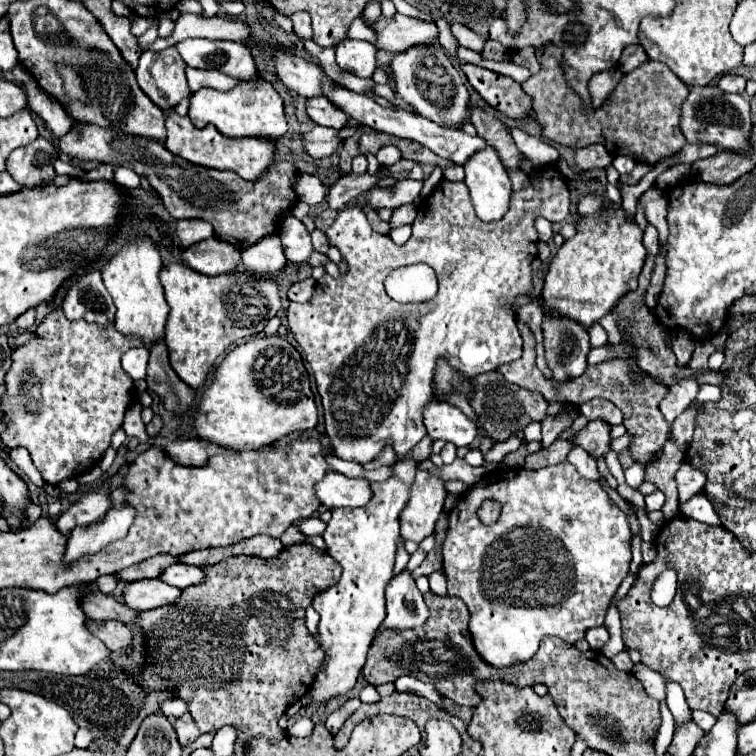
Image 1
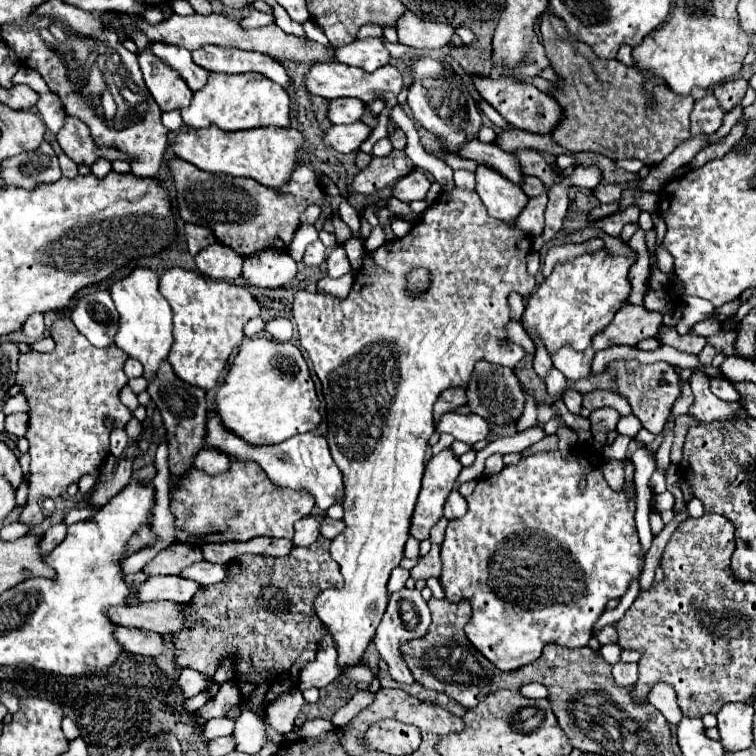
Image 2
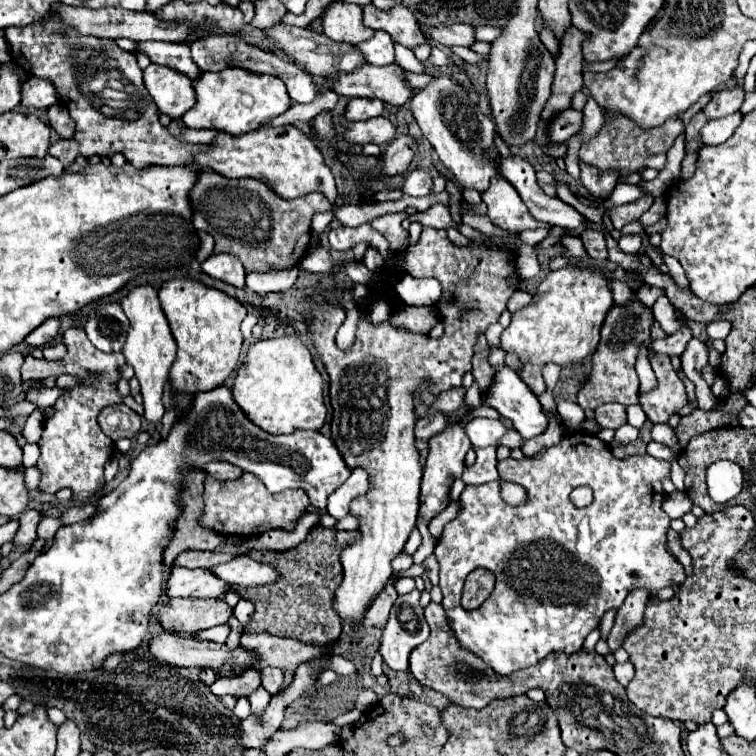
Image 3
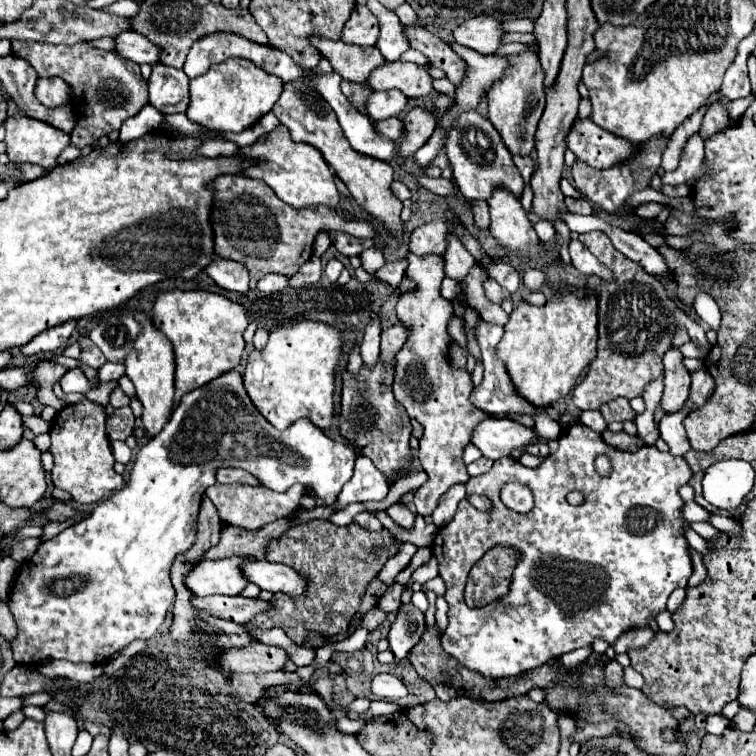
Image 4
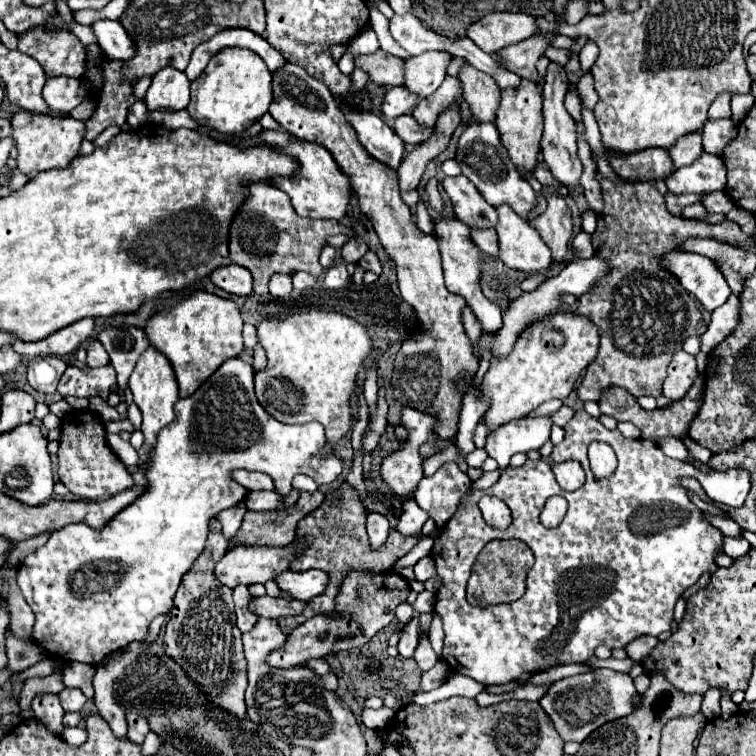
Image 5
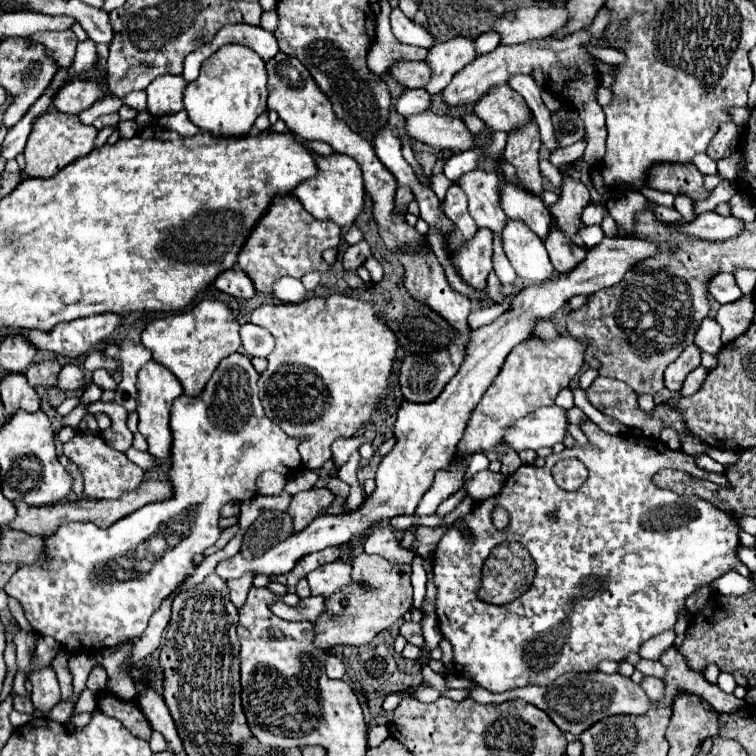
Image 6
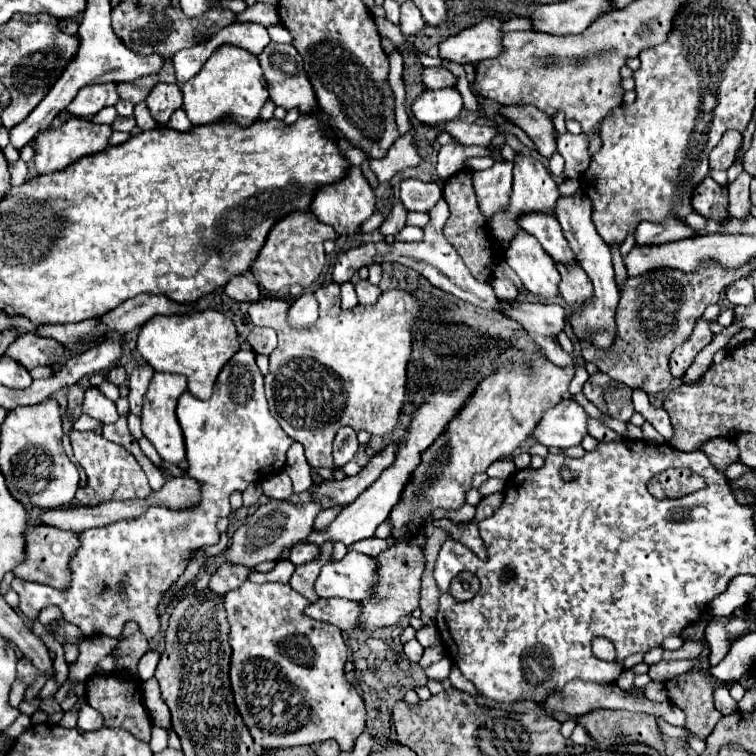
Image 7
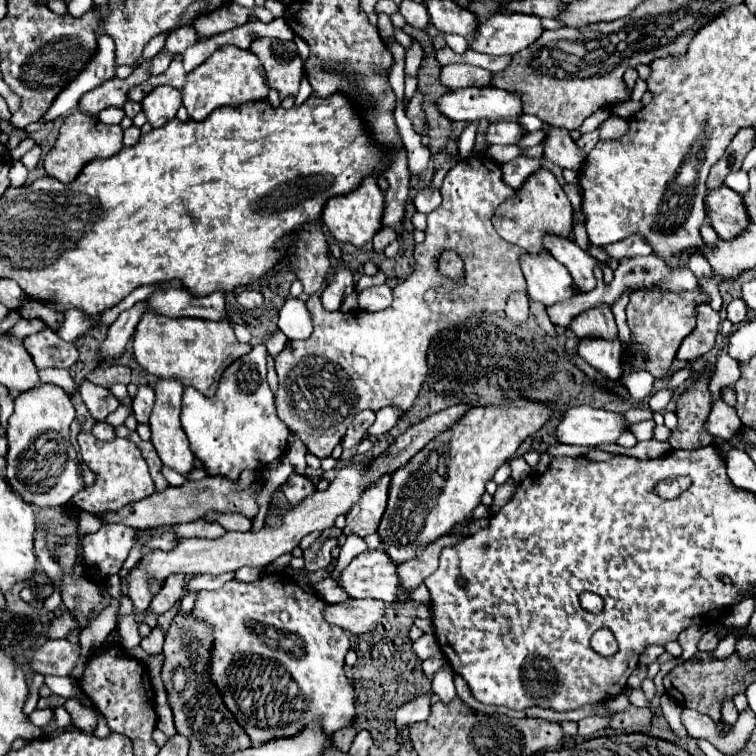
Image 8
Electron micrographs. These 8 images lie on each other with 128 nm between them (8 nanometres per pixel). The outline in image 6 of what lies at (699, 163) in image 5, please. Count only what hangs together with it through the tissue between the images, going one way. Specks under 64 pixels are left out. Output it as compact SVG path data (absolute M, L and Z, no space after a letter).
M678 194L674 196L674 208L682 214L684 220L692 220L692 200L686 194Z

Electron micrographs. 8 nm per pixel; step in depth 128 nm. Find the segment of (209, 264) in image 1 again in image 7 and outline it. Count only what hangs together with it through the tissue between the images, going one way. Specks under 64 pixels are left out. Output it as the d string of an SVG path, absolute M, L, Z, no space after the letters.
M232 276L228 280L228 284L224 286L224 292L230 298L238 300L238 302L256 302L256 300L260 300L260 288L248 276Z

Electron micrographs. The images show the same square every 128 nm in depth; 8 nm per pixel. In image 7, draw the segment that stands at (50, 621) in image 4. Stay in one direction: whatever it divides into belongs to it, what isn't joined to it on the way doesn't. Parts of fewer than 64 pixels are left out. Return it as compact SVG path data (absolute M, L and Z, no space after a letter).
M240 350L236 352L226 366L220 370L214 392L208 400L198 400L190 392L184 392L178 398L176 416L184 434L184 446L186 446L186 460L188 468L186 474L200 482L200 504L194 508L184 510L168 510L168 508L148 508L138 518L132 520L120 520L116 524L108 524L102 528L90 528L78 534L80 548L70 560L70 572L72 580L70 586L60 592L52 586L42 586L38 582L26 582L20 578L12 580L12 590L20 596L18 608L22 614L36 622L42 608L58 606L62 610L62 620L78 626L84 634L84 638L92 636L120 636L126 622L136 622L140 632L150 640L160 630L158 622L158 606L164 598L164 594L174 586L174 582L184 574L188 566L188 558L192 550L198 550L202 546L218 544L220 532L216 530L216 520L220 516L230 514L230 494L232 492L244 492L250 484L260 482L266 474L278 472L286 466L286 452L294 444L290 436L276 424L276 420L268 412L268 402L264 398L264 378L256 366L256 354L252 350Z

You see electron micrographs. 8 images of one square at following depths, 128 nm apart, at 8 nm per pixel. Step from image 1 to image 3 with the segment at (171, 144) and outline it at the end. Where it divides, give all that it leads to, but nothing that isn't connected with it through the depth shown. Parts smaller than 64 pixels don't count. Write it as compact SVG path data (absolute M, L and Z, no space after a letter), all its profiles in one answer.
M264 126L256 132L246 132L240 136L220 132L210 142L210 146L210 150L198 152L194 158L194 164L198 164L204 170L218 172L226 178L258 178L286 200L300 198L308 192L322 192L330 202L336 200L334 176L324 164L316 142L296 126Z

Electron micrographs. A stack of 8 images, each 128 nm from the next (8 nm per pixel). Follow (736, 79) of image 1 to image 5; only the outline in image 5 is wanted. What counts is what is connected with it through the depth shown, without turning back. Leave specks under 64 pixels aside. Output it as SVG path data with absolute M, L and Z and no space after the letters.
M720 118L720 120L708 120L702 128L704 138L702 138L702 146L706 152L720 156L720 148L724 148L724 144L736 136L736 124L730 118Z

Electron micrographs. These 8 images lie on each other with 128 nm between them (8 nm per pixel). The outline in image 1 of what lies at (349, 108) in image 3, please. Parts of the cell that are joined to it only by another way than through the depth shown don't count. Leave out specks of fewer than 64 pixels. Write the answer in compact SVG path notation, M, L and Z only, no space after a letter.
M314 96L306 100L306 114L310 116L310 120L318 126L328 126L328 128L344 128L348 116L344 116L344 112L336 112L336 108L332 108L332 104L328 104L328 100L324 100L324 96Z

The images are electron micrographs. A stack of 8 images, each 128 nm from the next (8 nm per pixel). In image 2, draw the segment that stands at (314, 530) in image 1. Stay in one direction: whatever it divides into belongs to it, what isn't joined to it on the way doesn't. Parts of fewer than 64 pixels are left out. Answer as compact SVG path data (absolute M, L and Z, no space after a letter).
M324 518L322 524L320 524L320 534L328 540L332 540L332 536L338 536L340 530L344 528L344 522L342 520L332 520L332 518Z

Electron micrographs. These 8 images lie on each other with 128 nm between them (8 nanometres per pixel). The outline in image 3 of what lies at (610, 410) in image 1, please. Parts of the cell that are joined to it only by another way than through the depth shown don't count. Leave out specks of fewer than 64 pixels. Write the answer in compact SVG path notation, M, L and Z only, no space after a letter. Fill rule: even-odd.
M644 284L636 294L646 306L642 306L638 300L634 300L628 306L612 306L612 310L606 316L600 344L598 344L594 356L592 356L590 380L578 392L578 398L576 398L576 402L584 410L586 408L594 410L596 406L606 404L606 402L618 402L618 404L624 404L624 406L638 404L638 400L636 400L636 396L638 396L638 376L636 376L636 370L634 370L634 362L636 362L640 344L642 342L648 344L652 338L666 338L668 334L662 332L662 328L656 320L652 322L652 312L650 312L652 306L654 306L654 300L665 295L664 290ZM650 324L652 324L652 338L650 338Z

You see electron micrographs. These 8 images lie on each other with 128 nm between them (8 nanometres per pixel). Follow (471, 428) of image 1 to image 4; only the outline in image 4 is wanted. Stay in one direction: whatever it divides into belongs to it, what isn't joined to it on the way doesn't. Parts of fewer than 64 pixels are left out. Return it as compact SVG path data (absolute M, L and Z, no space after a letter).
M508 418L482 420L472 432L472 444L490 460L510 456L514 448L526 446L536 438L538 436L532 432L532 428L520 426Z

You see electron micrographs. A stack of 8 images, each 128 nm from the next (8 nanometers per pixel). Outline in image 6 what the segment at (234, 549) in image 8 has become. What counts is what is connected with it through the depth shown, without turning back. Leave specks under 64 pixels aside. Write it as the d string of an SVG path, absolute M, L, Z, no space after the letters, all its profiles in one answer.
M264 512L256 518L242 542L242 556L260 556L270 546L292 536L292 518L286 512Z

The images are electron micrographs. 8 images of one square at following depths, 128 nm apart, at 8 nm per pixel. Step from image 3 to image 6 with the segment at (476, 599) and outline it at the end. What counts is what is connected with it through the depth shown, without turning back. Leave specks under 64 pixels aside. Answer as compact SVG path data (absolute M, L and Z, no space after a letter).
M518 542L498 544L482 566L482 584L478 588L480 600L484 600L488 604L508 604L512 600L516 600L530 588L532 578L534 578L534 568L536 568L534 560L532 560L532 556L528 556L528 550L522 544L518 544Z

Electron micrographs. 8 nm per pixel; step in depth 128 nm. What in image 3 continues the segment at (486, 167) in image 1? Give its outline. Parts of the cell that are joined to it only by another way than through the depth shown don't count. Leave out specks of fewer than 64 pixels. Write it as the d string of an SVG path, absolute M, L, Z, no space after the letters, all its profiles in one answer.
M492 178L490 186L486 192L482 192L482 202L488 206L488 218L492 220L492 224L510 230L514 234L520 234L526 228L542 228L546 224L540 224L538 220L532 220L526 204L522 202L522 198L518 196L516 188L512 188L512 184L508 184L504 178Z

